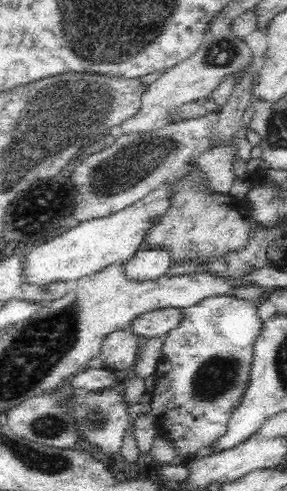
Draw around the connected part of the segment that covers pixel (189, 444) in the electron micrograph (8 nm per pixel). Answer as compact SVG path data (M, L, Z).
M217 295L205 297L191 307L179 309L179 314L181 317L177 327L166 333L162 345L162 355L154 374L156 386L151 391L151 408L156 425L161 425L169 434L169 438L179 448L181 459L187 462L194 458L198 450L208 447L225 434L227 420L247 386L254 343L261 335L264 321L259 316L257 303Z

